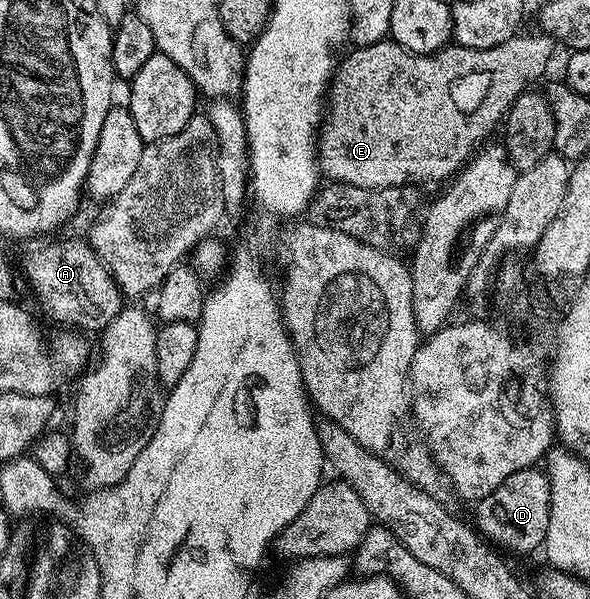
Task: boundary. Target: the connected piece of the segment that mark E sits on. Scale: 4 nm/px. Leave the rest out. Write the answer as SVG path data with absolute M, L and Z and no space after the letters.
M517 33L509 41L505 41L501 45L493 45L489 49L469 49L458 45L448 45L441 48L440 51L434 51L431 55L415 55L412 51L406 51L404 47L397 45L390 38L383 39L380 43L365 43L356 46L354 48L356 51L348 50L336 66L329 94L325 100L325 118L317 140L320 172L328 180L337 183L352 183L358 187L368 187L369 189L424 185L423 183L439 183L442 179L450 180L452 176L462 171L468 160L475 155L480 144L492 138L490 137L491 130L495 126L496 130L506 120L507 110L511 108L517 96L522 91L528 90L534 84L531 83L534 79L539 79L546 73L547 66L550 65L551 58L555 55L556 40L552 39L550 35L542 33L523 34Z

